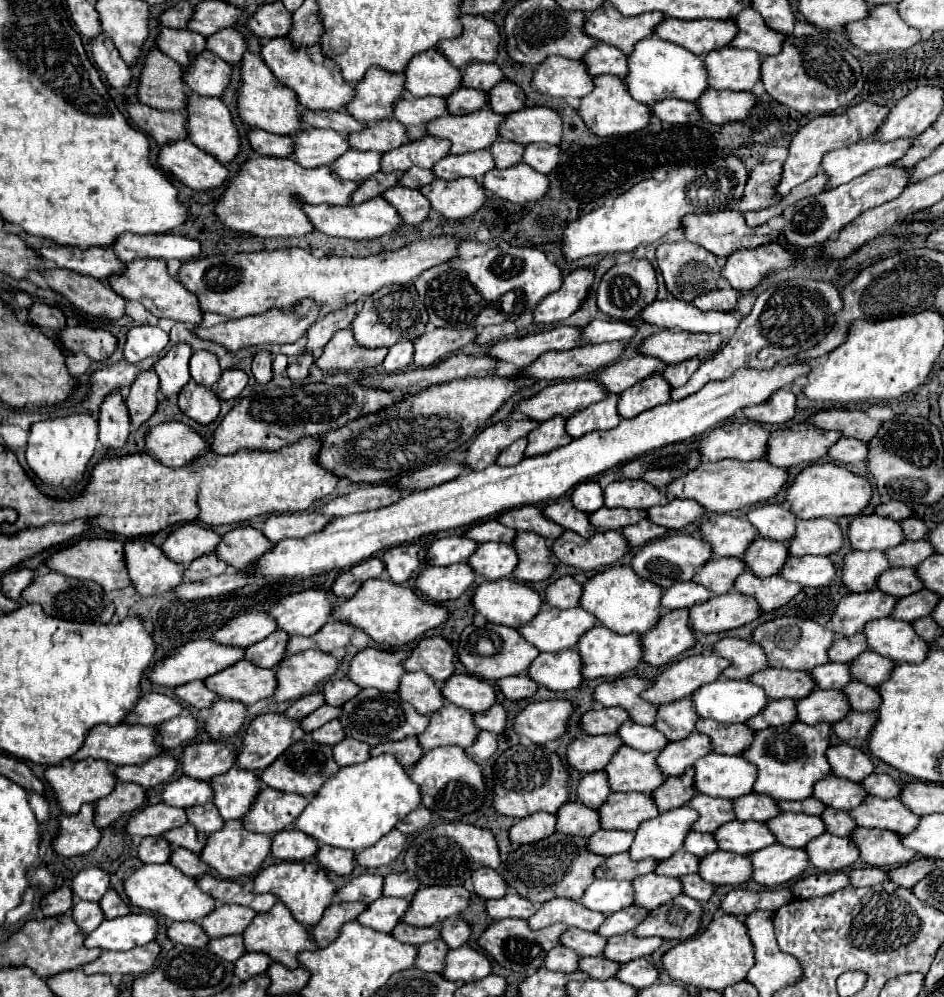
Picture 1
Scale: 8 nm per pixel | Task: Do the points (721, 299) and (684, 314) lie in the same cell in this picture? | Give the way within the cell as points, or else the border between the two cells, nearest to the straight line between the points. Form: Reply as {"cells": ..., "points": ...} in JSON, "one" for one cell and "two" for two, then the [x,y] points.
{"cells":"two","points":[[693,304],[697,309],[700,309],[704,312],[720,311],[723,313],[732,313],[737,310]]}

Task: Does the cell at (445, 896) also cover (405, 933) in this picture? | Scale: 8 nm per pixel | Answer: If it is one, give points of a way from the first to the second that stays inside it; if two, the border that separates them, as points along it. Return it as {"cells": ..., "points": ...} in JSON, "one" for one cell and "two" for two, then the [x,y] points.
{"cells":"two","points":[[400,922],[407,923],[407,925],[412,925],[413,927],[439,927]]}

